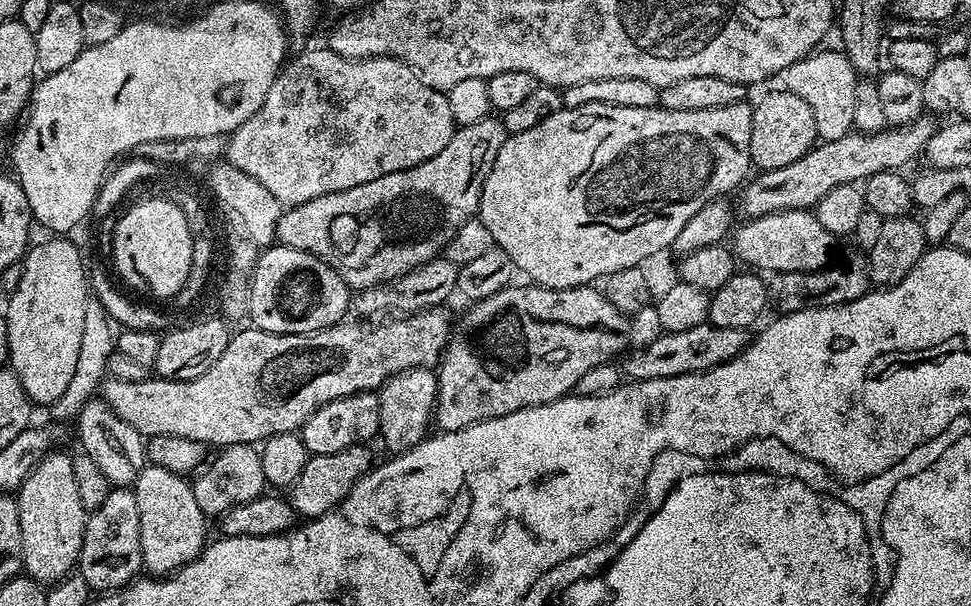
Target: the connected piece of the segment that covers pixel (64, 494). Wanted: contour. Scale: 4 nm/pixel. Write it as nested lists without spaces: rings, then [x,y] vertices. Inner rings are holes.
[[[53,450],[36,463],[35,470],[22,482],[15,497],[22,522],[23,571],[41,586],[64,579],[79,565],[82,538],[88,513],[78,498],[74,466],[69,453]]]

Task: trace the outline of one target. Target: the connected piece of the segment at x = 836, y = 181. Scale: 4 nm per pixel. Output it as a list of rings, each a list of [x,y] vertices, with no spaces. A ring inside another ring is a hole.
[[[921,114],[914,122],[889,126],[881,132],[865,134],[853,130],[837,140],[817,143],[805,156],[798,158],[798,162],[790,162],[790,166],[756,174],[760,176],[753,175],[739,193],[739,215],[741,212],[744,218],[754,221],[762,216],[774,216],[777,212],[799,208],[812,210],[818,201],[830,194],[830,190],[834,190],[834,186],[859,185],[879,172],[904,170],[915,156],[919,157],[923,153],[926,142],[930,142],[935,134],[938,124],[931,119],[935,120],[931,115]]]

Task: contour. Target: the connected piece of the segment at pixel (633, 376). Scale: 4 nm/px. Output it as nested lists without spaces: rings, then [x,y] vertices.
[[[707,322],[694,326],[690,330],[664,332],[658,338],[654,338],[654,342],[633,347],[623,357],[622,372],[632,382],[653,380],[654,378],[674,378],[682,374],[705,372],[714,366],[724,364],[739,352],[743,352],[749,339],[749,333],[743,328],[714,326]]]

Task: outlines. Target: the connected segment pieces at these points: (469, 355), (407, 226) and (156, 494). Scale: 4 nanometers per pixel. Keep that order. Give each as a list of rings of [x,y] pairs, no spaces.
[[[513,283],[498,290],[498,294],[490,294],[490,298],[469,303],[464,317],[455,321],[448,346],[435,369],[434,424],[439,431],[462,430],[483,420],[561,400],[575,389],[586,370],[615,361],[629,347],[629,317],[607,300],[599,287],[542,288],[539,284],[523,283]]]
[[[492,119],[457,127],[434,158],[426,158],[410,170],[382,174],[374,182],[285,207],[276,227],[276,240],[322,258],[352,290],[384,284],[437,259],[452,235],[479,213],[482,186],[498,150],[508,141],[503,119]]]
[[[148,462],[142,474],[138,474],[134,491],[142,534],[143,571],[156,578],[179,572],[182,566],[200,556],[209,539],[208,528],[204,525],[206,517],[202,506],[194,499],[191,483],[179,472]]]

